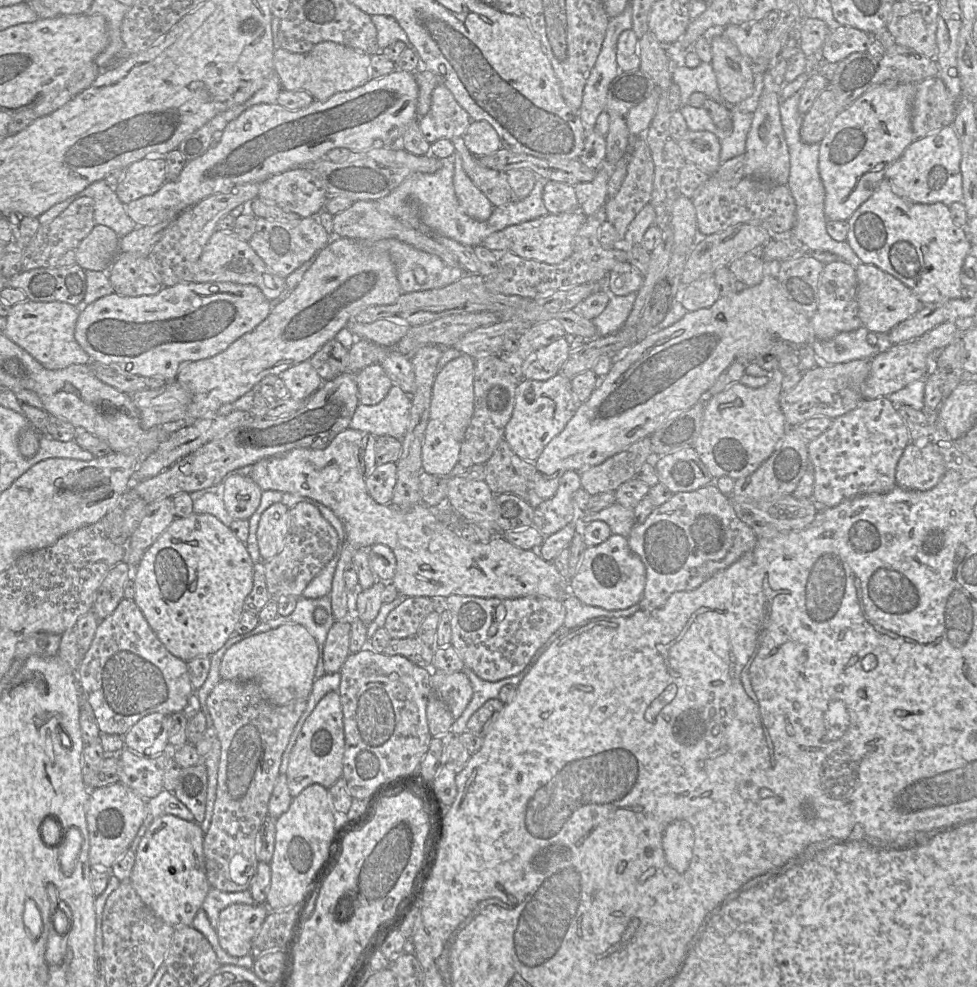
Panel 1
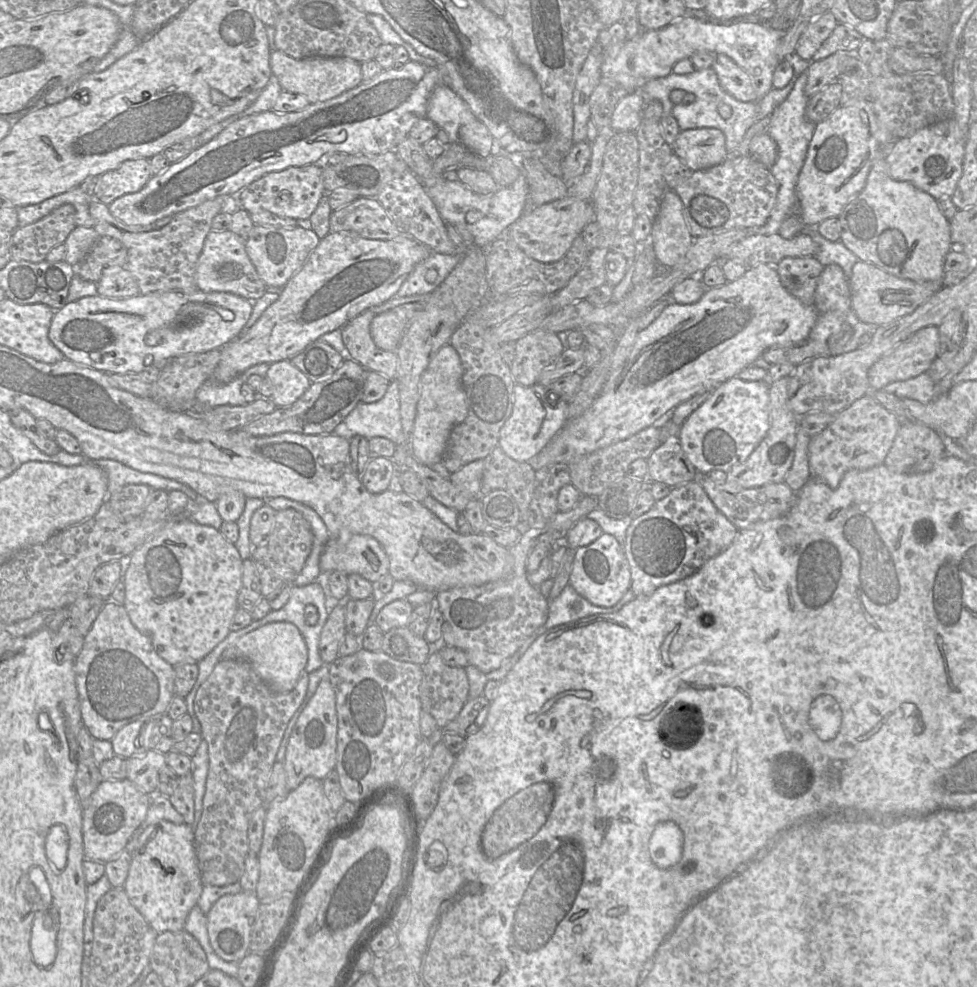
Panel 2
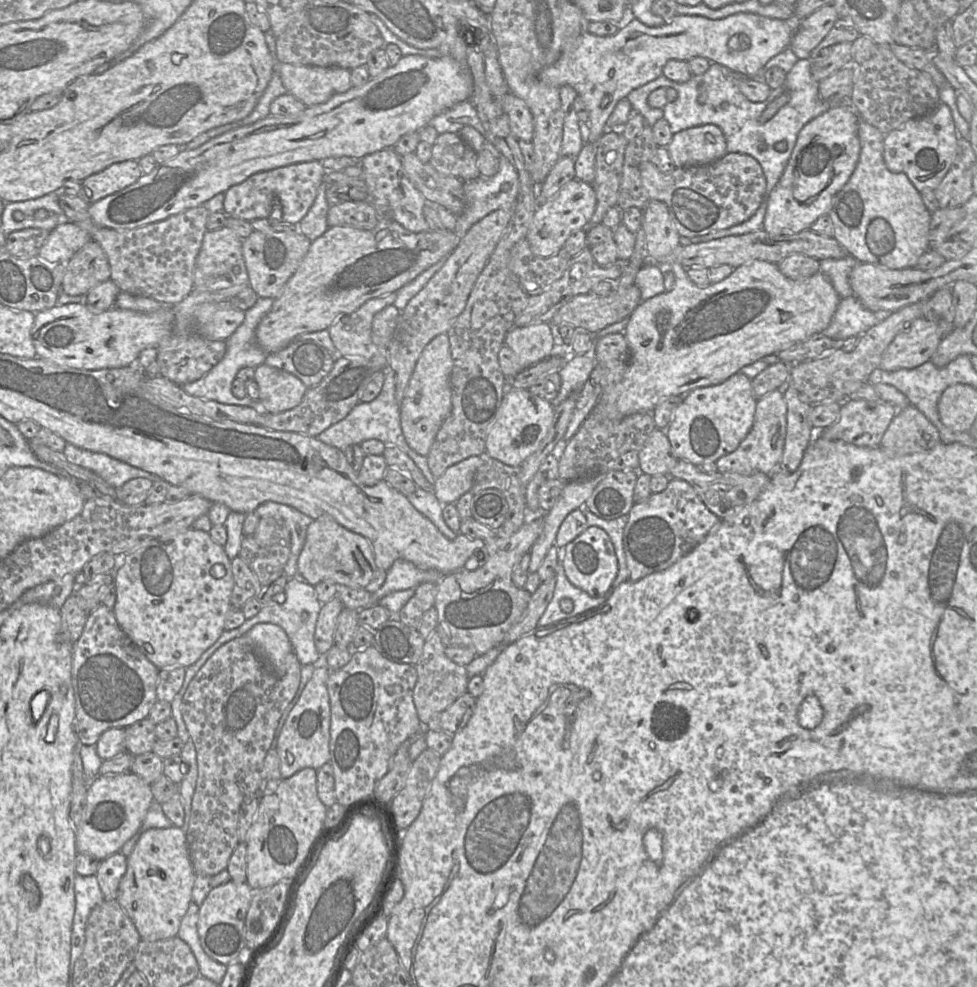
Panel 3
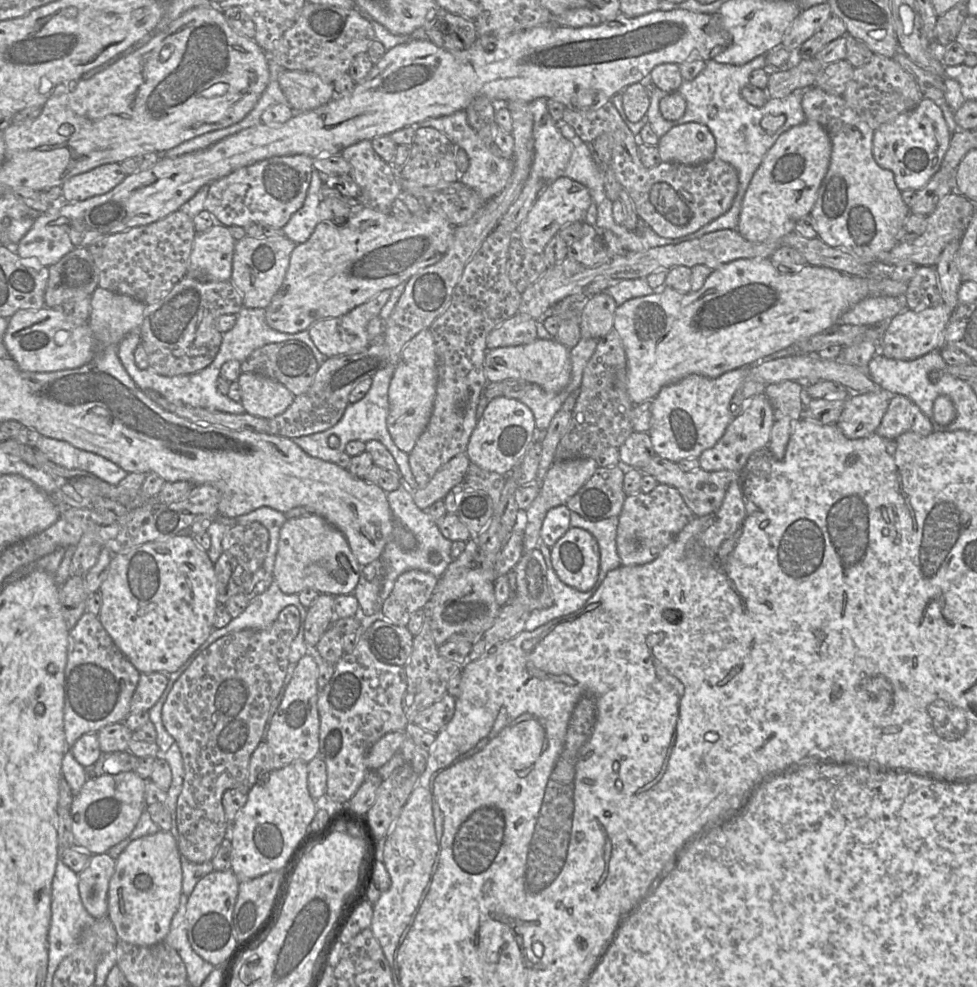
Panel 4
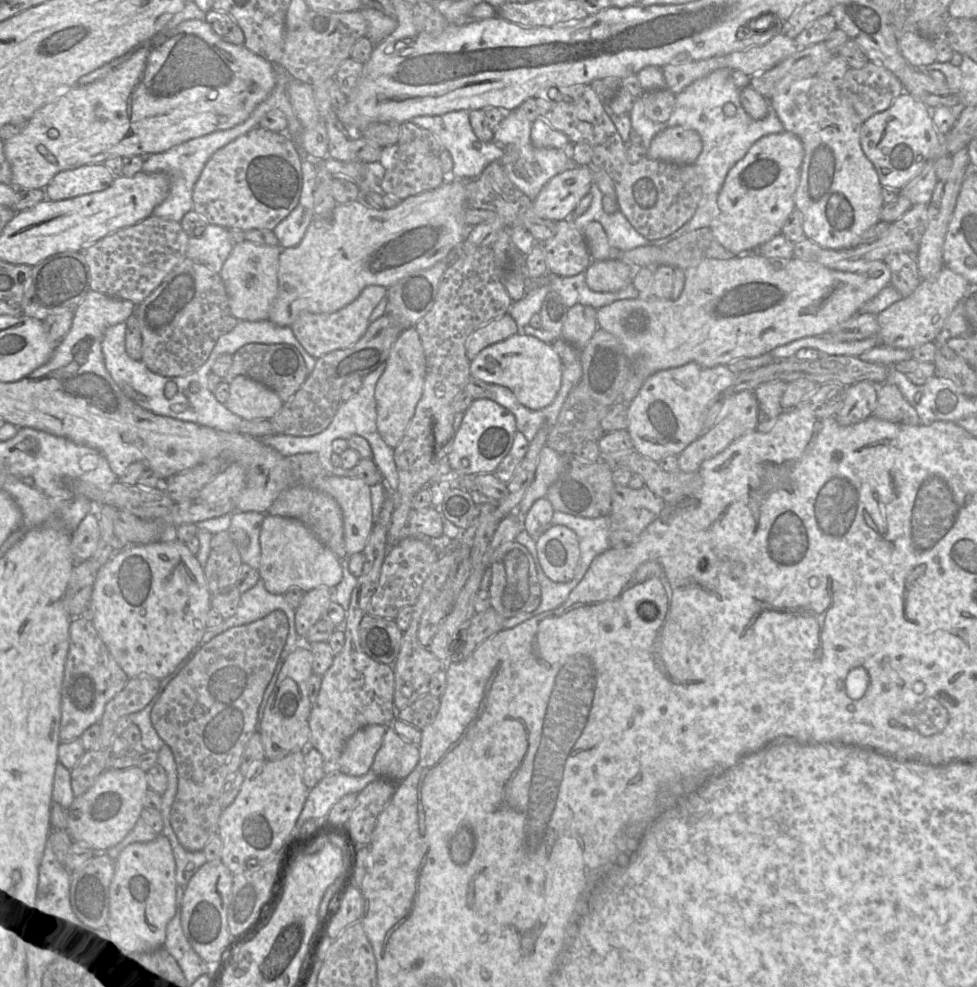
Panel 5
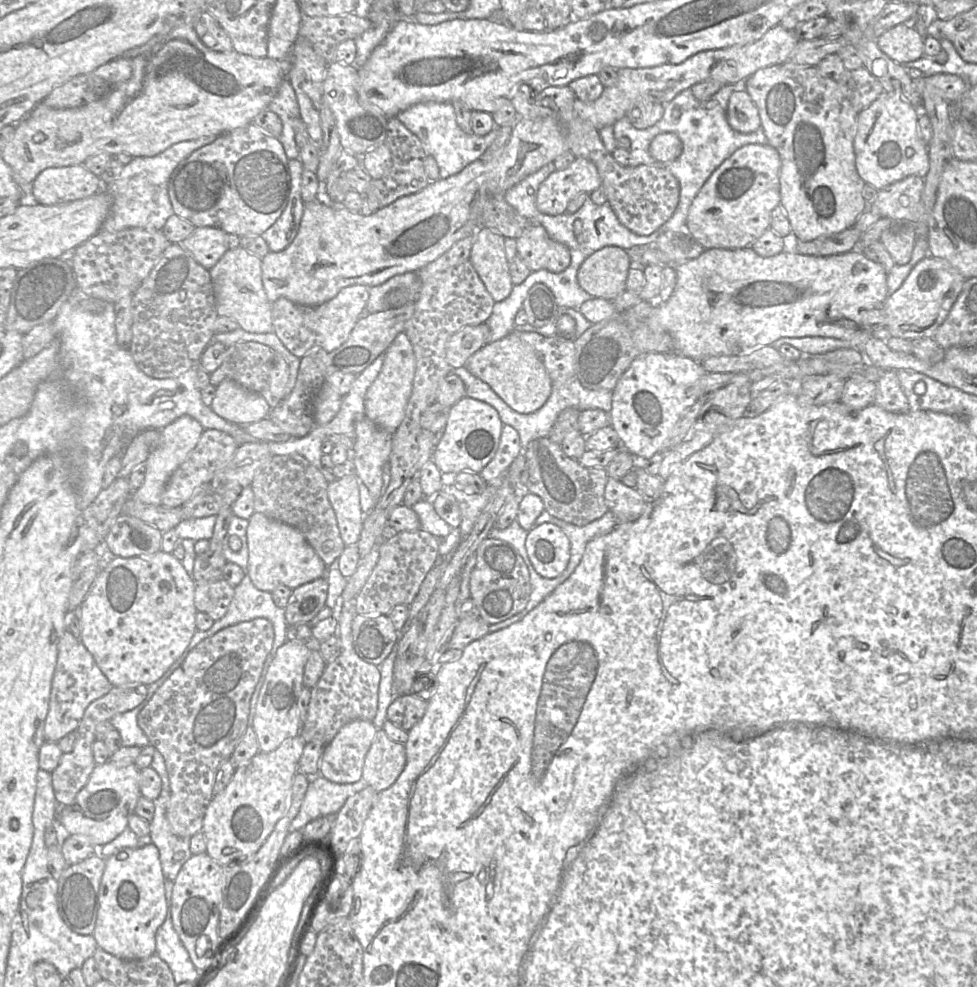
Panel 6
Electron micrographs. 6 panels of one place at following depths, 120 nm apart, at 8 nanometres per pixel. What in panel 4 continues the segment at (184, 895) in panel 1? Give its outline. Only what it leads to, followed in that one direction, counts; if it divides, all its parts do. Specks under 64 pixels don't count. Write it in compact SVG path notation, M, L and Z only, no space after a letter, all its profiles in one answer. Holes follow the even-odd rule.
M163 830L143 836L133 840L115 862L115 871L109 882L107 917L113 923L119 941L137 946L151 946L164 941L182 894L181 854L176 839L169 831Z

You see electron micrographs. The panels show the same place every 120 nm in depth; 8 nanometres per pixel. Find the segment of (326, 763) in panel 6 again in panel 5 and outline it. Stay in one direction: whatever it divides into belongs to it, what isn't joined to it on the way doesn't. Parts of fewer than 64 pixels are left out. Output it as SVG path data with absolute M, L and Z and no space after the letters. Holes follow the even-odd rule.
M368 725L357 730L345 744L338 761L339 771L355 777L366 775L382 744L386 728L381 725Z

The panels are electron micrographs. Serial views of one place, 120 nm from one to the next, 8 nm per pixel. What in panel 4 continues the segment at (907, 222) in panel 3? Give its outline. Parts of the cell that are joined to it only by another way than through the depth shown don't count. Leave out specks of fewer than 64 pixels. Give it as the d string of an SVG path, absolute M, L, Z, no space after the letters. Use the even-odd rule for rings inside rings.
M816 86L804 91L802 108L806 120L816 121L825 129L832 145L829 167L810 213L815 220L817 237L831 247L841 248L861 258L877 259L902 241L902 228L911 212L895 183L893 172L880 167L874 159L874 129L848 105L842 95L830 94Z

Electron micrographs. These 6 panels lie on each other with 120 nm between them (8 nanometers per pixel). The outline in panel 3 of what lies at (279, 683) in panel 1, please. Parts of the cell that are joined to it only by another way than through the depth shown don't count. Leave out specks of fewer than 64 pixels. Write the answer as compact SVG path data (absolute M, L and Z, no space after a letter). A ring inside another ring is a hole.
M259 623L245 634L255 647L256 653L277 675L284 675L288 669L288 657L293 653L286 632L278 625Z

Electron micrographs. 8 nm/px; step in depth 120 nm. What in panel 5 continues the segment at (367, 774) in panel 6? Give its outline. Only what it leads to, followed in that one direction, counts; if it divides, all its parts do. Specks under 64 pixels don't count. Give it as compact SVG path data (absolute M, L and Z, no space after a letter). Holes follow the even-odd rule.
M391 727L386 728L371 771L380 779L396 783L405 779L419 762L419 749L403 740Z

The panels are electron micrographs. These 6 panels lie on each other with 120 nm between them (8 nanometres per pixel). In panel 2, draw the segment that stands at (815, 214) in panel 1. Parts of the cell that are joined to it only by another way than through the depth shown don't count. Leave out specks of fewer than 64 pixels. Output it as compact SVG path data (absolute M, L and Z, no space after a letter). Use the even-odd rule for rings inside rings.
M803 72L799 74L796 77L794 86L789 95L771 114L771 122L766 133L776 142L778 157L769 170L777 180L779 191L777 202L771 211L768 221L763 226L747 228L750 235L777 234L779 233L782 222L787 217L799 216L796 186L816 126L816 124L809 121L805 115L805 109L809 99L804 92L806 82L807 73ZM805 227L802 233L810 235L818 245L818 252L815 258L825 267L830 264L839 265L845 275L849 277L855 263L859 258L840 242L832 242L824 238L816 227Z

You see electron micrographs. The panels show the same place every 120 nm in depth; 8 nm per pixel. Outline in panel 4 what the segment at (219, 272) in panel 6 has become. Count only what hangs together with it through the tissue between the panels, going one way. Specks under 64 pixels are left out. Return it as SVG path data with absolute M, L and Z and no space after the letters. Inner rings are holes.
M246 235L236 241L230 282L240 293L243 307L267 308L284 281L296 245L286 236L258 239Z

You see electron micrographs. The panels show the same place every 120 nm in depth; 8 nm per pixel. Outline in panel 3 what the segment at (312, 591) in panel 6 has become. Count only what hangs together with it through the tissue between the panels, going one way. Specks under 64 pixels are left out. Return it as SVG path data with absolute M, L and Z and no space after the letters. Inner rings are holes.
M337 596L322 604L314 633L315 647L321 656L324 656L334 646L336 624L343 608Z

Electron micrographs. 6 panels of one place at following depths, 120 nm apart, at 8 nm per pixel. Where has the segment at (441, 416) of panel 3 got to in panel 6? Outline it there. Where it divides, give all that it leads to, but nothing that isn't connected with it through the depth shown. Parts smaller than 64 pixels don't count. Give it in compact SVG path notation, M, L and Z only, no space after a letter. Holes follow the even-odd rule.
M403 332L399 333L384 353L384 362L376 379L367 389L364 405L365 415L378 426L394 434L401 424L411 395L416 369L412 344Z

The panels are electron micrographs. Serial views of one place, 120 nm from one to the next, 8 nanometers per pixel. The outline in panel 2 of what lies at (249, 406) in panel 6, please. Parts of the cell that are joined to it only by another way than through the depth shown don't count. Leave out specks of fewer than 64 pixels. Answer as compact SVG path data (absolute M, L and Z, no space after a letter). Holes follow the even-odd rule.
M290 360L271 363L266 378L271 381L273 389L269 399L277 408L293 405L312 384Z

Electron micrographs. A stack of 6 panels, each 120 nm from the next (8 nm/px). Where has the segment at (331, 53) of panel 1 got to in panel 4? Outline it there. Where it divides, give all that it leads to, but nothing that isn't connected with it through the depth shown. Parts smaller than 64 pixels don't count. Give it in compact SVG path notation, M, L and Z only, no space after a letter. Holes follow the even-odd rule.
M285 69L278 76L278 81L294 114L316 109L335 97L333 83L323 81L314 73Z

